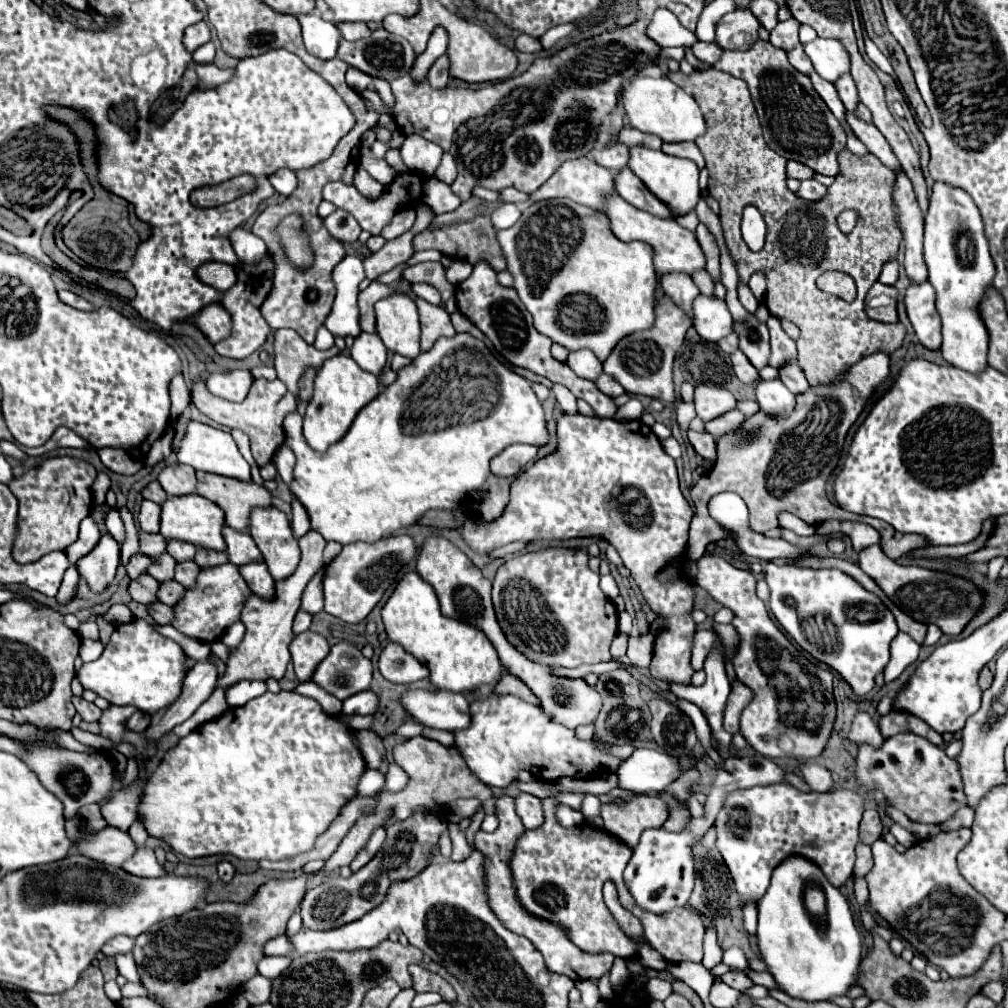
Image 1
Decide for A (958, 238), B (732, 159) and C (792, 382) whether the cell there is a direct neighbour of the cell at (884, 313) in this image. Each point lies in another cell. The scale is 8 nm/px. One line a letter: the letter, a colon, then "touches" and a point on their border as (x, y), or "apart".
A: apart
B: touches (866, 312)
C: apart

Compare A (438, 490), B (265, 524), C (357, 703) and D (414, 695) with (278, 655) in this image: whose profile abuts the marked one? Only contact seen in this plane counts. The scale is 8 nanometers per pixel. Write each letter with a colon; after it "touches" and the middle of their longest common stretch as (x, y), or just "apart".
A: touches (319, 534)
B: touches (297, 563)
C: apart
D: apart

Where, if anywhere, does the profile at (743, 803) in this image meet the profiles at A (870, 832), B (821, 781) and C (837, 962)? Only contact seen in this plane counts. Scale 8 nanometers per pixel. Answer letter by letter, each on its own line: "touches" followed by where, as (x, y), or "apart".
A: touches (859, 824)
B: touches (821, 791)
C: touches (807, 860)

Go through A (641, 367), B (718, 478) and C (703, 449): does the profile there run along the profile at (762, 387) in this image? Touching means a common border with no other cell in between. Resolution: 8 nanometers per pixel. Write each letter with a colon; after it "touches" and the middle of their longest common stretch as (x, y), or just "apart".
A: apart
B: touches (780, 414)
C: apart

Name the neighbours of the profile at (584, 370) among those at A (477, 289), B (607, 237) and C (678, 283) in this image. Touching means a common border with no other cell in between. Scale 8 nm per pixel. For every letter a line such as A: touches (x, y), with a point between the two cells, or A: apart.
A: touches (576, 374)
B: touches (590, 351)
C: apart

